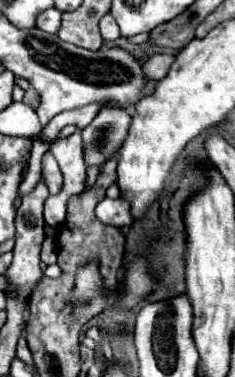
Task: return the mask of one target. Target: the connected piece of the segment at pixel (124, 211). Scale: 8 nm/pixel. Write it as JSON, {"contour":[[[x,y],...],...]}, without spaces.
{"contour":[[[102,199],[96,207],[96,217],[106,225],[130,227],[134,223],[130,205],[126,199]]]}

